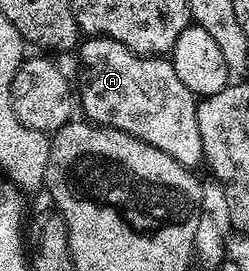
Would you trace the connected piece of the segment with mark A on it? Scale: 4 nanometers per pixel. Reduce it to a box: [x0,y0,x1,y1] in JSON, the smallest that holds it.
[77,37,203,170]

